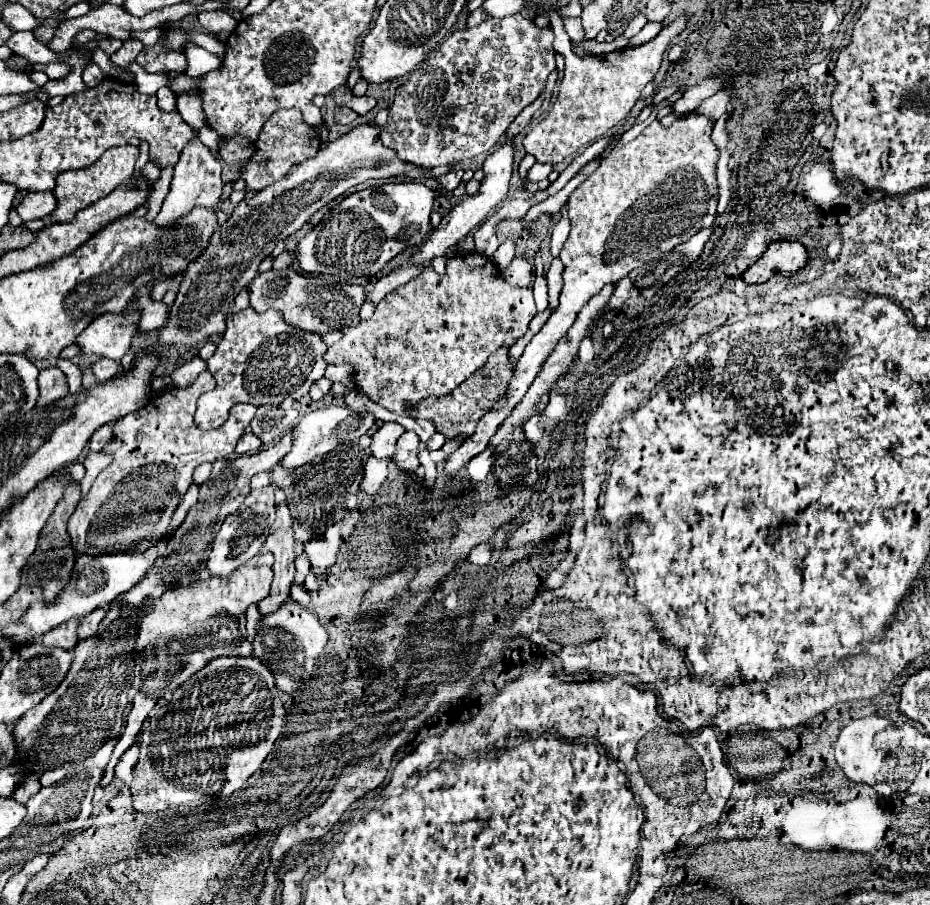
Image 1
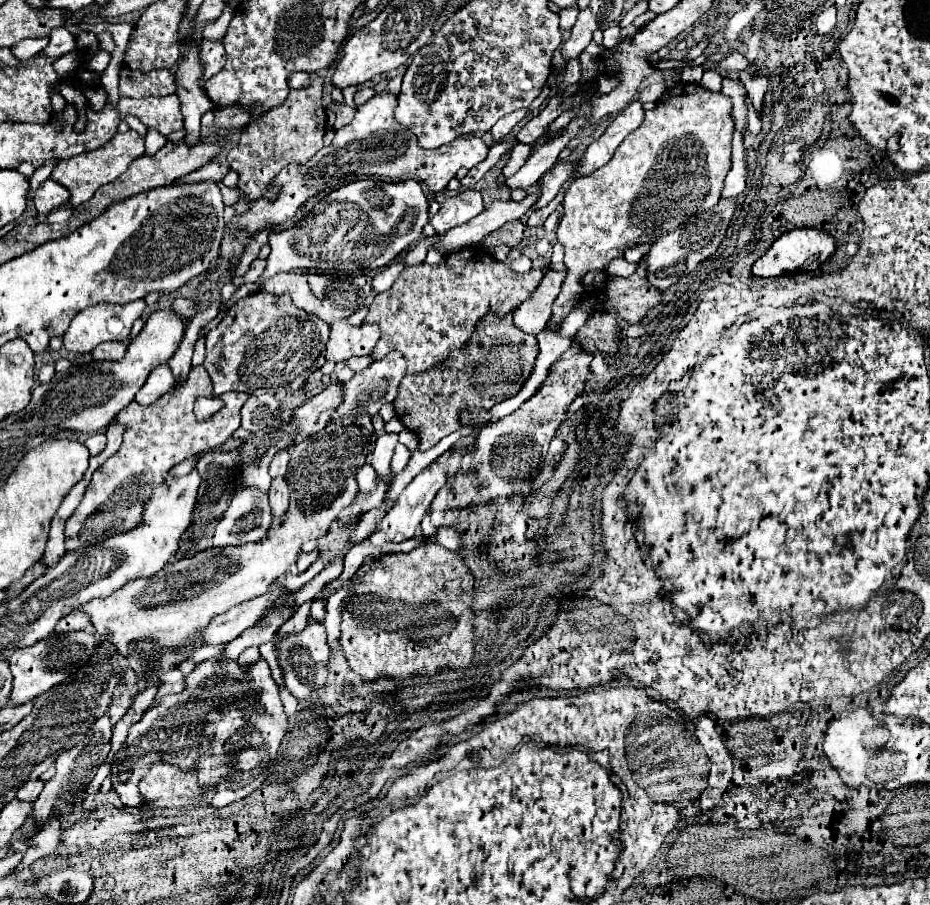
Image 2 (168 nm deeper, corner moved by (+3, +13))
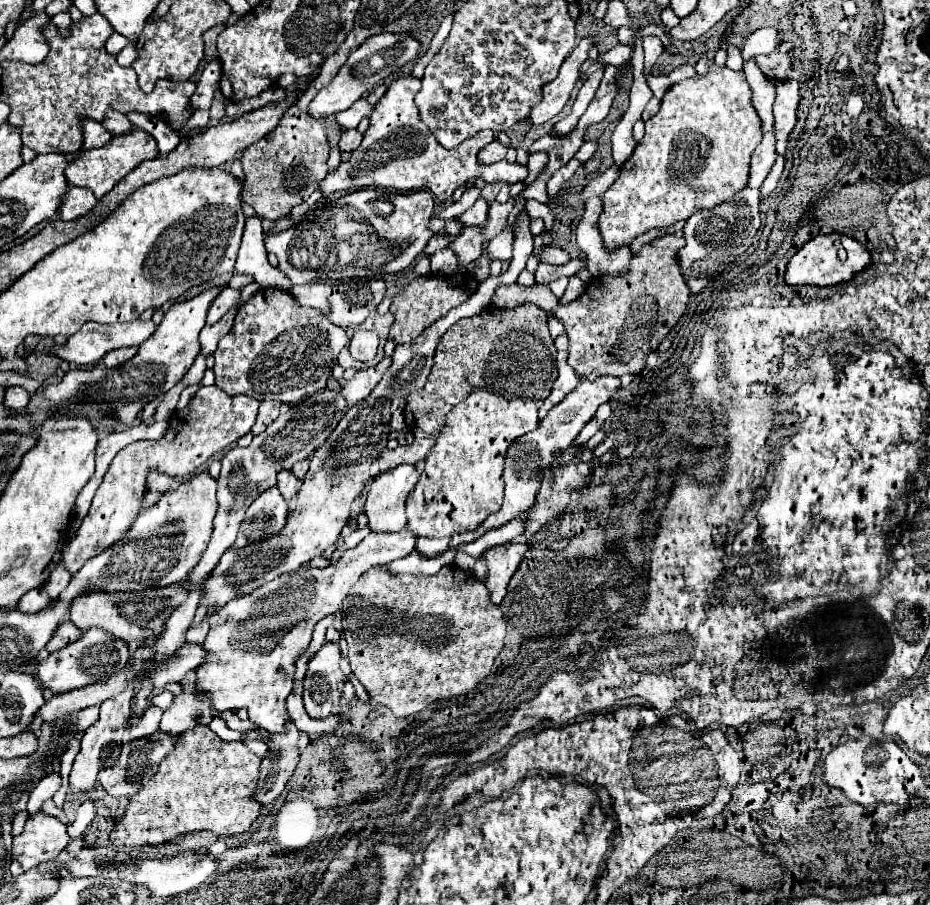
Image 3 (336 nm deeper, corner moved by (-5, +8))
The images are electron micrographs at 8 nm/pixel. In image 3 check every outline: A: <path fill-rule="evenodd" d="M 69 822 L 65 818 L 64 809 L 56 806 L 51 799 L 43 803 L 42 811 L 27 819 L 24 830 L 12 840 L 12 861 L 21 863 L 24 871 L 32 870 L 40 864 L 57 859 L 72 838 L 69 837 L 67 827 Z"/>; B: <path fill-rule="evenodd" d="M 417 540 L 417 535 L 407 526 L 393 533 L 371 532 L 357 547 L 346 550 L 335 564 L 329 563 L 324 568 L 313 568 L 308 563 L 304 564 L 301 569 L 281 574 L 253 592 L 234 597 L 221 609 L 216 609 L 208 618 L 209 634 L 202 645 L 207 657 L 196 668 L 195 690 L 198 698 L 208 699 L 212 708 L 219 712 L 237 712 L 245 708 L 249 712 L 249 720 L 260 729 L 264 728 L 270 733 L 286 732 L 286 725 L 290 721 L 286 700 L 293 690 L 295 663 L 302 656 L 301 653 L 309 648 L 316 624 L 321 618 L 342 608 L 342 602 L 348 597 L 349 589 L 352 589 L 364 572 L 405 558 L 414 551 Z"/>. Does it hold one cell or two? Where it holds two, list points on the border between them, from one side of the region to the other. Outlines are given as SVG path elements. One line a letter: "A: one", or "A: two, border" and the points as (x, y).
A: two, border (42, 810), (44, 813), (58, 818), (67, 825)
B: one

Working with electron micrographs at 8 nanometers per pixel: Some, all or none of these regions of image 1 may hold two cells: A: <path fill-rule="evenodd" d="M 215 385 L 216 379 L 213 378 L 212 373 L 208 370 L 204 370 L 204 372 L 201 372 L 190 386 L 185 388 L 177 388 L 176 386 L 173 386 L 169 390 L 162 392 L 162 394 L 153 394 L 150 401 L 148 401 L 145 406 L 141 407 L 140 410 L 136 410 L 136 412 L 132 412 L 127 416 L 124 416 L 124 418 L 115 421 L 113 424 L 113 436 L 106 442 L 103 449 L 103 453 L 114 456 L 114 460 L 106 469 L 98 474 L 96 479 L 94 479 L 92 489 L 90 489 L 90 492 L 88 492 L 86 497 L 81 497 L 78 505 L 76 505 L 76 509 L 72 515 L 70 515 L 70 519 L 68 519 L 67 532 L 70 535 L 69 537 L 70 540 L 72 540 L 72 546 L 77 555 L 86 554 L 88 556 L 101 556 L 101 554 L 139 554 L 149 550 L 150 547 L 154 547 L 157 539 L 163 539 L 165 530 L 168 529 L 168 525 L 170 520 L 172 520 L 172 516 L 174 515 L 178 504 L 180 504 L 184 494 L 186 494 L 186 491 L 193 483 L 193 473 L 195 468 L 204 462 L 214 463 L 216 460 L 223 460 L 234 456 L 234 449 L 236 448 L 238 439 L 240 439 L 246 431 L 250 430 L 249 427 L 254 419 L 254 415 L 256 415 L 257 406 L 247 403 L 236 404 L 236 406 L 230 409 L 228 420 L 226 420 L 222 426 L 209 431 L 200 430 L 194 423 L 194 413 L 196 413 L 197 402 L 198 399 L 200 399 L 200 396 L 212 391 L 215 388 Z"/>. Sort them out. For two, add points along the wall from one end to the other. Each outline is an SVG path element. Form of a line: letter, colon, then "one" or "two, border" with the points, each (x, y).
A: one

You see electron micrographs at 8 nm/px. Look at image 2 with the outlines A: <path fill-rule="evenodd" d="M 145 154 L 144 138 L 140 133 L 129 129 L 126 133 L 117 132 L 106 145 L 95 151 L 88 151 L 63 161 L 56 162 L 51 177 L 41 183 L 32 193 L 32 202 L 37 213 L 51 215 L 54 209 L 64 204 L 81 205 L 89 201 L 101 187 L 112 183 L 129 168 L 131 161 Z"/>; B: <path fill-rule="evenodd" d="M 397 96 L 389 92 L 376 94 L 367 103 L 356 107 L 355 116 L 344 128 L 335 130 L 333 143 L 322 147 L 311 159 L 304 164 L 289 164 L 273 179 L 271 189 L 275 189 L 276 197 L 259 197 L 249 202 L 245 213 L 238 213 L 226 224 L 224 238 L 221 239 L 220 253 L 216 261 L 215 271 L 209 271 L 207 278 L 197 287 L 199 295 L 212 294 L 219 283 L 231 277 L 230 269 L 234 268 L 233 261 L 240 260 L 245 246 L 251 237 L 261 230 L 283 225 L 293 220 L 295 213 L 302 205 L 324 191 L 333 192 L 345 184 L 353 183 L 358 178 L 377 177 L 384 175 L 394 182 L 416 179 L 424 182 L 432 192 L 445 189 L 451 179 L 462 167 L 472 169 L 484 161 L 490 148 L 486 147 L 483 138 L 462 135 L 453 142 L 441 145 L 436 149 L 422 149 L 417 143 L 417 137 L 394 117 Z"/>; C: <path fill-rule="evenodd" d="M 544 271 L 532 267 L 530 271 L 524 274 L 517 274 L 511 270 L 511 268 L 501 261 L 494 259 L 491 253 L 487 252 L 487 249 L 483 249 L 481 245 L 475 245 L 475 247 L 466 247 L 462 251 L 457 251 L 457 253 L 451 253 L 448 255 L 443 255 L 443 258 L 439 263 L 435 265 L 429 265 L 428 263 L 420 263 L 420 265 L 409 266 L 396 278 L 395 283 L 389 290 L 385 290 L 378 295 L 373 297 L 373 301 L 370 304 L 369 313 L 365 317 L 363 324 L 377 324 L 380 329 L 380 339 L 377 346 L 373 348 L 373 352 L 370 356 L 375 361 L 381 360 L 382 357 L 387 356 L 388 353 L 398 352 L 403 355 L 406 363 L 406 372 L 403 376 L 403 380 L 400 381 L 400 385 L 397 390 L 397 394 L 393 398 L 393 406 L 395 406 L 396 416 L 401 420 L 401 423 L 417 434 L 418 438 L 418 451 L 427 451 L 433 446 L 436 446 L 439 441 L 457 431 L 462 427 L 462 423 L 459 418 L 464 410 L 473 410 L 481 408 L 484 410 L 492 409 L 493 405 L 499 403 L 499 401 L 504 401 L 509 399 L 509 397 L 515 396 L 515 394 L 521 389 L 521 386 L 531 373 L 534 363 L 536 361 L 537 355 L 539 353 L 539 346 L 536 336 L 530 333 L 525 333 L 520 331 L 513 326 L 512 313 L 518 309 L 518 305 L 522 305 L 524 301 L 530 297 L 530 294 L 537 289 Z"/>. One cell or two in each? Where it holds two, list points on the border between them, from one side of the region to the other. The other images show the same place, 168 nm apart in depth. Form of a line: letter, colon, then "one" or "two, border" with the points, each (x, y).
A: two, border (50, 178), (61, 184), (68, 191), (68, 201)
B: one
C: two, border (511, 315), (500, 317), (488, 312), (476, 324), (464, 345), (431, 368), (405, 376)

